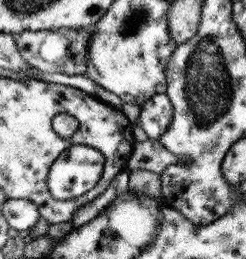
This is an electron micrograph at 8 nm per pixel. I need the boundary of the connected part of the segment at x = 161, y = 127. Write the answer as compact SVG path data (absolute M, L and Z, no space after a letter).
M166 93L156 94L141 106L138 124L150 137L158 140L171 123L173 106Z

